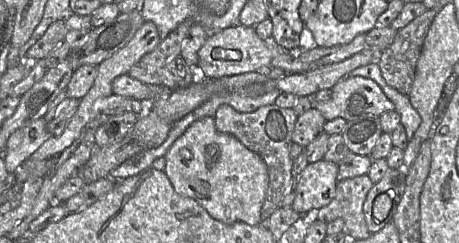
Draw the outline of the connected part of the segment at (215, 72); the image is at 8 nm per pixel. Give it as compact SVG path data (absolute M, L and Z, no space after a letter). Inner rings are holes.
M236 24L210 34L198 51L198 63L195 71L204 79L218 79L249 72L264 73L268 76L271 61L279 50L287 50L279 46L272 37L260 38L254 27Z

